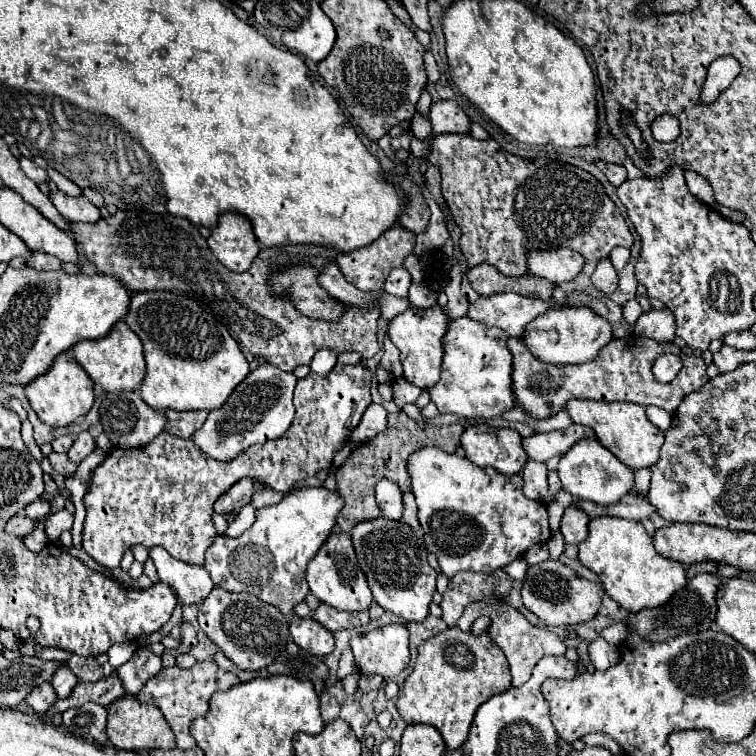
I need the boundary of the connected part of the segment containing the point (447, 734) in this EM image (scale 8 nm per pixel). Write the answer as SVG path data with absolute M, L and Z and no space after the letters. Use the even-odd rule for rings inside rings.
M449 627L445 633L427 639L419 647L413 673L399 693L397 711L407 723L433 725L441 733L445 747L453 751L465 743L479 705L509 687L511 675L503 651L485 633L473 637L459 627Z

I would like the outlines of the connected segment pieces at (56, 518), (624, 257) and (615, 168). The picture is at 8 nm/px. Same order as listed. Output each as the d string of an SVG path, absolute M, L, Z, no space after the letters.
M61 509L59 513L51 515L51 527L57 531L67 531L73 525L73 515L67 509Z
M615 247L615 251L611 251L609 259L611 259L611 263L615 265L615 269L619 271L619 269L623 269L625 263L629 261L629 249L625 249L625 247Z
M595 161L595 165L607 175L607 179L615 185L615 187L619 187L625 179L627 179L627 171L625 171L625 167L623 165L615 165L615 163L605 163L605 161Z

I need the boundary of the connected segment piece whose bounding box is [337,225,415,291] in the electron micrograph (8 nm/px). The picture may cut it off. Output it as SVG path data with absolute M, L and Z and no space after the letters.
M393 225L383 235L379 235L379 239L375 239L371 245L351 251L351 253L337 255L337 261L339 261L339 269L345 275L345 279L353 283L355 287L359 287L361 291L383 291L383 281L389 275L389 271L393 267L403 265L403 259L409 253L413 253L413 247L415 247L413 233L401 225Z

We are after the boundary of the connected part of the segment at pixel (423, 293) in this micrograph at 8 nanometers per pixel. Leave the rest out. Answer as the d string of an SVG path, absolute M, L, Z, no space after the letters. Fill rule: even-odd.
M413 283L409 287L409 303L413 307L421 307L421 309L433 307L437 303L437 293L423 283Z

